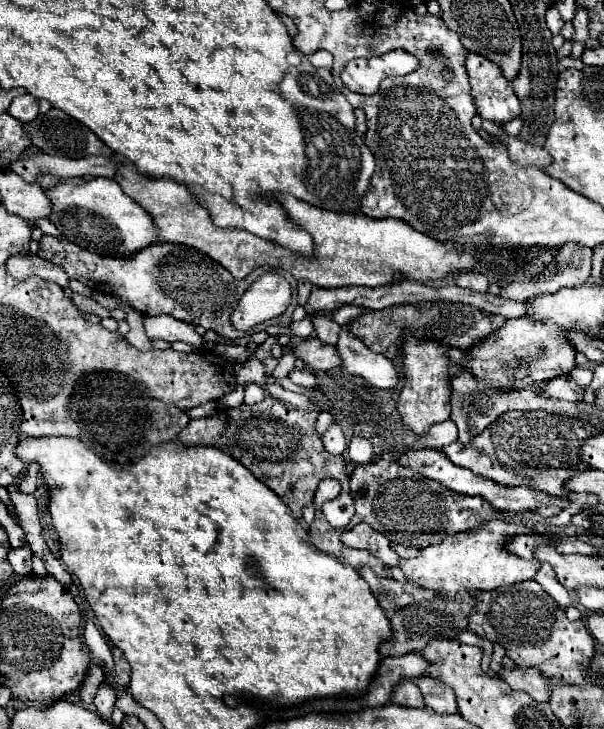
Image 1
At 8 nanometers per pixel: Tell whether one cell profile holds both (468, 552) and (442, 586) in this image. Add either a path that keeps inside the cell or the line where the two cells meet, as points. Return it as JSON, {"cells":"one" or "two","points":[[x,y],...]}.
{"cells":"one","points":[[453,569]]}

